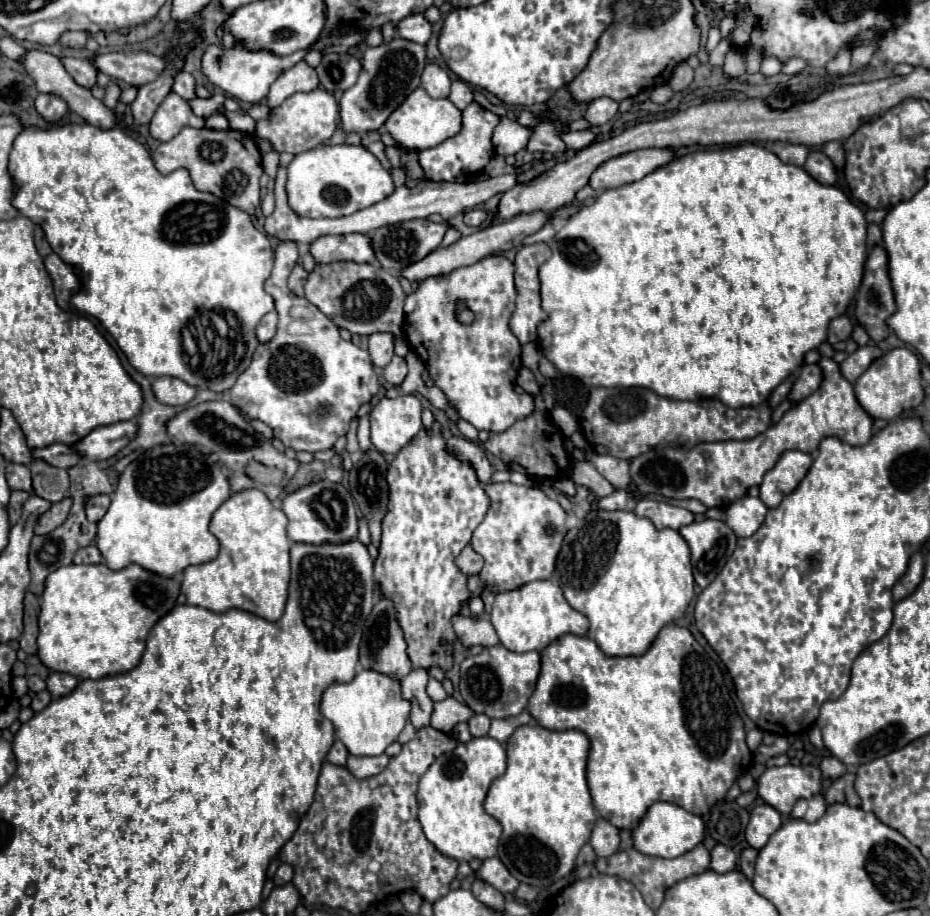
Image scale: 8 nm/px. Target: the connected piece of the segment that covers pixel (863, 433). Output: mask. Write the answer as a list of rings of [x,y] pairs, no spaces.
[[[832,358],[820,360],[822,384],[820,388],[790,408],[778,424],[768,428],[750,440],[726,440],[726,442],[702,442],[690,450],[684,448],[652,448],[650,452],[636,456],[630,462],[630,484],[626,488],[614,488],[610,496],[600,498],[598,508],[602,510],[634,510],[636,502],[648,494],[664,498],[696,498],[708,508],[724,506],[726,502],[738,500],[748,488],[760,486],[762,476],[774,468],[782,452],[800,450],[814,452],[822,438],[836,436],[852,446],[862,446],[872,436],[872,416],[858,404],[852,384],[840,376],[838,364]]]

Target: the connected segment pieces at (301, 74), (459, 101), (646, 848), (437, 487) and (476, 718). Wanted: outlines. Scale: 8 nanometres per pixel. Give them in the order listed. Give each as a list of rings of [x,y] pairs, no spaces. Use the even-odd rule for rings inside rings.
[[[300,60],[294,68],[282,72],[282,76],[278,76],[278,80],[274,80],[274,84],[270,86],[266,104],[270,108],[276,108],[288,96],[292,96],[296,92],[310,92],[314,88],[318,88],[316,70],[312,66],[308,66],[306,60]]]
[[[454,80],[452,82],[452,92],[450,92],[450,102],[456,106],[456,108],[460,108],[460,110],[464,110],[474,98],[472,98],[472,90],[470,90],[470,86],[464,82],[464,80]]]
[[[656,802],[648,808],[646,816],[632,830],[632,840],[634,840],[634,848],[640,850],[642,854],[658,856],[658,858],[678,858],[704,840],[704,822],[700,816],[694,816],[676,804]]]
[[[434,422],[434,430],[422,430],[388,468],[388,486],[390,486],[390,502],[388,514],[382,522],[382,542],[380,552],[374,566],[374,578],[382,590],[382,594],[394,600],[398,622],[404,630],[404,638],[408,642],[408,656],[416,668],[430,670],[432,666],[440,666],[448,670],[452,666],[452,642],[456,642],[456,634],[452,630],[452,614],[460,610],[460,604],[468,600],[472,594],[466,588],[466,576],[456,568],[454,560],[458,552],[470,542],[474,528],[484,520],[490,500],[482,490],[474,470],[456,460],[446,450],[446,442],[440,436],[440,424]]]
[[[474,714],[468,720],[468,728],[470,728],[472,736],[486,736],[488,734],[488,728],[490,728],[490,718],[488,716],[482,716],[482,714]]]

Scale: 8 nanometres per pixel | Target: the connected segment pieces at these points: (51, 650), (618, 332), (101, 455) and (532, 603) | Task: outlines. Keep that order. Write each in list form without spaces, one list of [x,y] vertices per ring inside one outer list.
[[[106,564],[62,566],[46,578],[46,588],[40,596],[38,656],[50,670],[66,672],[80,680],[124,674],[140,664],[150,628],[176,606],[176,598],[180,594],[180,578],[154,574],[138,564],[130,564],[122,570],[110,570]]]
[[[738,144],[722,150],[698,150],[686,154],[638,182],[602,192],[564,222],[550,242],[550,248],[552,256],[540,266],[542,308],[550,314],[548,320],[538,326],[538,336],[546,358],[554,362],[562,374],[604,388],[640,386],[674,400],[718,398],[730,408],[744,408],[762,404],[778,384],[792,376],[798,364],[804,364],[804,354],[826,342],[830,320],[846,312],[862,282],[866,262],[866,220],[862,210],[836,186],[818,184],[804,168],[784,164],[764,146]]]
[[[132,420],[100,426],[92,430],[86,438],[82,438],[78,444],[74,444],[74,448],[88,460],[106,460],[118,450],[122,450],[128,442],[132,442],[136,432],[138,424]]]
[[[536,580],[518,590],[498,594],[492,606],[490,620],[502,646],[506,646],[512,652],[540,652],[546,648],[546,644],[554,642],[562,634],[584,636],[590,626],[586,616],[582,616],[582,612],[574,610],[566,602],[560,586],[556,586],[552,580]]]

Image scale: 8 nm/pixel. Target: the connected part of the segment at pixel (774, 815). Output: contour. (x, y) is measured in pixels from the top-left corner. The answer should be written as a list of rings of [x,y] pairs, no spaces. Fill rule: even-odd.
[[[770,804],[754,806],[750,812],[750,822],[746,826],[746,842],[752,848],[760,850],[780,826],[782,826],[782,816],[776,808],[772,808]]]

